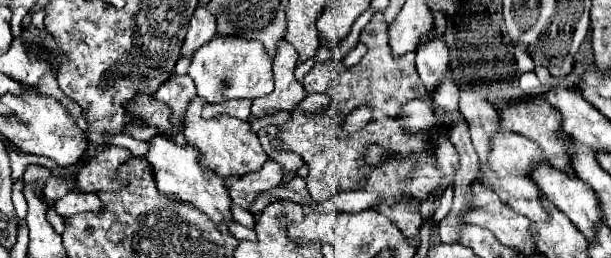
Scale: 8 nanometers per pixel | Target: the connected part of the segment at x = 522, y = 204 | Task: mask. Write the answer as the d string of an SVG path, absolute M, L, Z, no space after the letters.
M499 131L493 137L493 145L489 153L489 167L481 167L481 171L487 175L489 187L493 187L493 191L497 191L497 195L501 195L501 199L505 199L505 203L509 203L517 213L529 217L535 223L545 223L549 219L549 211L541 207L543 193L531 177L533 169L541 163L549 163L549 159L539 149L537 143L517 133Z

